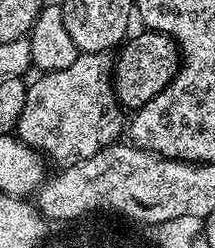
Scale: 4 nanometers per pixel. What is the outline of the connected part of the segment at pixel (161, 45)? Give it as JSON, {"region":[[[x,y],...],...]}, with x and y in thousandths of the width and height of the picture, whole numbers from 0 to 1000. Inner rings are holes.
{"region":[[[702,113],[665,129],[674,137],[619,133],[553,190],[549,230],[530,250],[540,383],[558,423],[614,452],[647,444],[698,403],[716,403],[735,371],[767,363],[819,319],[847,262],[847,206],[823,157],[791,137],[749,137],[740,121]]]}

